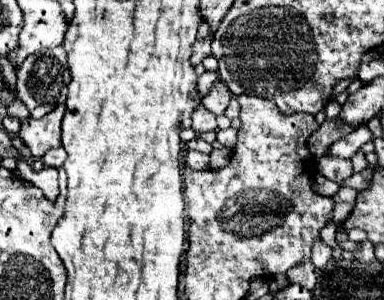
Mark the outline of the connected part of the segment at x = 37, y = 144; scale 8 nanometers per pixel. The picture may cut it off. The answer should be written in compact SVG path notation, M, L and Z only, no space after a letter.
M57 105L51 113L41 119L27 117L21 121L19 137L29 147L31 155L39 159L45 151L61 147L61 119L65 115L65 105Z

